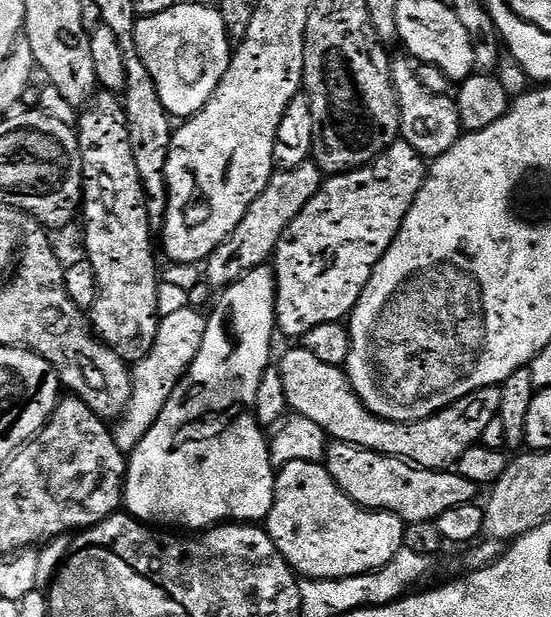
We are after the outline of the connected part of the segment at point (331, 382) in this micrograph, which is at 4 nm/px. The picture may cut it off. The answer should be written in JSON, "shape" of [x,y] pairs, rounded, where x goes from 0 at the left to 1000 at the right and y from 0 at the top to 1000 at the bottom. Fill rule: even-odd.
{"shape":[[[543,564],[526,567],[512,580],[512,588],[503,588],[501,598],[515,616],[515,637],[523,640],[526,665],[535,673],[557,676],[568,686],[577,687],[604,715],[630,716],[641,723],[652,723],[657,729],[673,729],[684,736],[701,736],[708,742],[730,742],[735,749],[766,757],[770,762],[806,762],[831,754],[831,742],[849,733],[849,726],[869,721],[878,707],[878,694],[893,687],[893,681],[904,676],[907,668],[909,626],[887,626],[871,629],[849,642],[842,642],[833,652],[824,652],[813,661],[806,661],[797,671],[784,673],[760,684],[706,684],[695,677],[684,677],[675,668],[668,668],[655,648],[646,642],[635,614],[630,613],[626,598],[619,592],[604,593],[590,587],[581,572],[568,566]]]}

